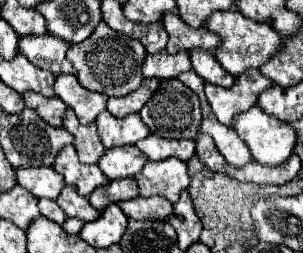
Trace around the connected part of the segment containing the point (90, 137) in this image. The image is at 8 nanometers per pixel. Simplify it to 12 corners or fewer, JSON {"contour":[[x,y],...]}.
{"contour":[[71,108],[61,124],[75,136],[83,164],[97,164],[105,146],[95,124],[79,124]]}

